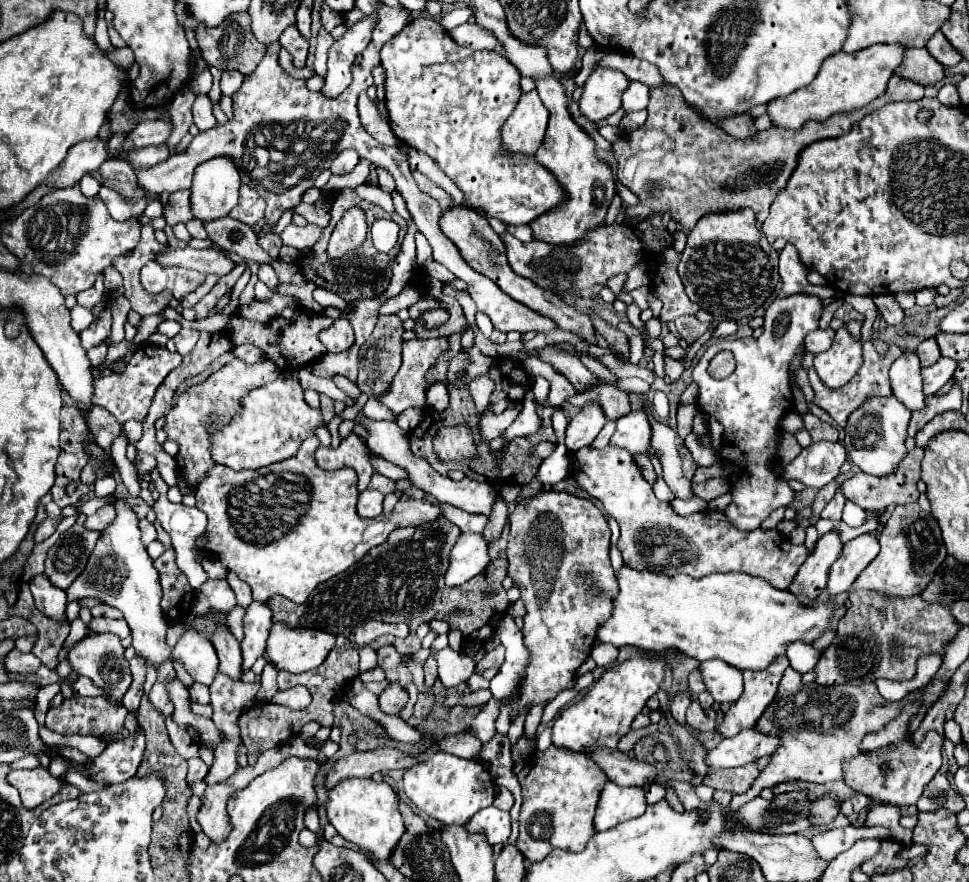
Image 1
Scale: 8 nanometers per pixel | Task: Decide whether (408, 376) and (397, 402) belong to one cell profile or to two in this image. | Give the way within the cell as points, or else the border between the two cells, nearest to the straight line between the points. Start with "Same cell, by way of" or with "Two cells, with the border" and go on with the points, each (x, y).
Same cell, by way of (407, 389)

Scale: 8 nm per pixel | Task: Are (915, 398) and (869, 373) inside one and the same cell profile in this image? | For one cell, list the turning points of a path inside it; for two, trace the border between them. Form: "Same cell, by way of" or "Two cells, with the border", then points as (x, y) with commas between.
Two cells, with the border (893, 395), (889, 379), (889, 371), (892, 367), (892, 364), (898, 358), (902, 357), (903, 351)

